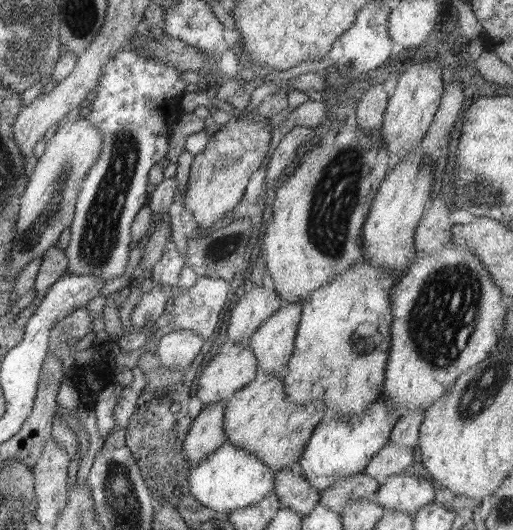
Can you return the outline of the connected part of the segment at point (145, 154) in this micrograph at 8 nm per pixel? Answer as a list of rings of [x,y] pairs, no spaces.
[[[135,38],[127,45],[121,46],[109,62],[103,64],[101,76],[97,78],[97,86],[93,88],[88,101],[89,111],[87,119],[93,127],[99,129],[103,144],[101,154],[91,167],[83,181],[77,204],[75,205],[74,218],[66,234],[67,248],[65,255],[68,259],[68,273],[75,275],[95,275],[97,279],[115,279],[121,277],[129,263],[129,245],[132,243],[131,229],[138,211],[146,207],[148,199],[148,175],[151,168],[166,157],[169,149],[169,137],[173,125],[183,115],[180,98],[187,89],[188,83],[181,78],[183,71],[165,62],[157,62],[151,54],[145,54],[139,46],[135,46]]]

